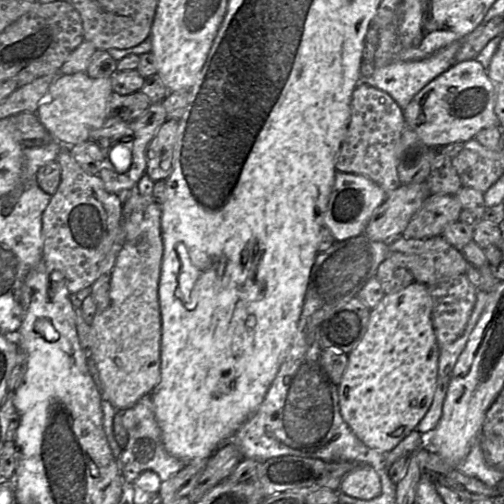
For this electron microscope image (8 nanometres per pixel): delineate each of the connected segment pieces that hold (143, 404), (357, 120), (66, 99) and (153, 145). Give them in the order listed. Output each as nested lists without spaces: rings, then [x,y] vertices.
[[[151,394],[143,396],[131,408],[118,412],[121,414],[128,433],[127,445],[123,448],[117,460],[123,481],[134,483],[144,473],[152,472],[157,474],[162,482],[165,482],[186,466],[186,462],[169,454],[164,447],[161,430],[154,414]]]
[[[360,81],[351,100],[351,117],[340,148],[336,170],[363,175],[389,195],[401,183],[397,171],[397,147],[405,126],[403,109],[385,91]]]
[[[86,72],[59,74],[40,103],[36,115],[52,137],[63,146],[79,145],[88,141],[90,134],[106,121],[112,92],[111,77],[92,78]]]
[[[175,119],[167,120],[148,145],[146,174],[153,182],[165,181],[173,171],[178,122]]]

